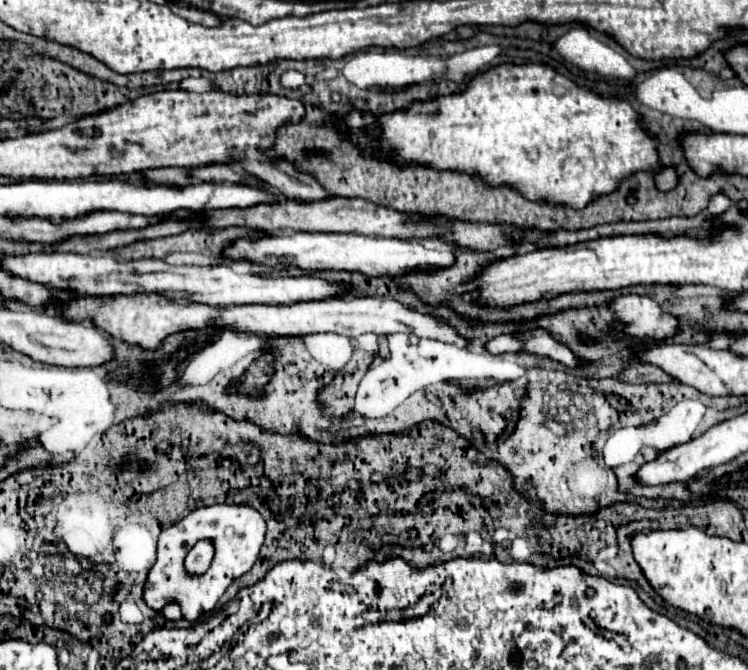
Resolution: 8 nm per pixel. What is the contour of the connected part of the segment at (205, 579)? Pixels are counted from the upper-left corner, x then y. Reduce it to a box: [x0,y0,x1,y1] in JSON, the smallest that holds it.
[143,505,267,621]

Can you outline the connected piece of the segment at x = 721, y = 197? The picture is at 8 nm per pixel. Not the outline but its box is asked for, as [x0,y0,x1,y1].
[707,191,729,215]

